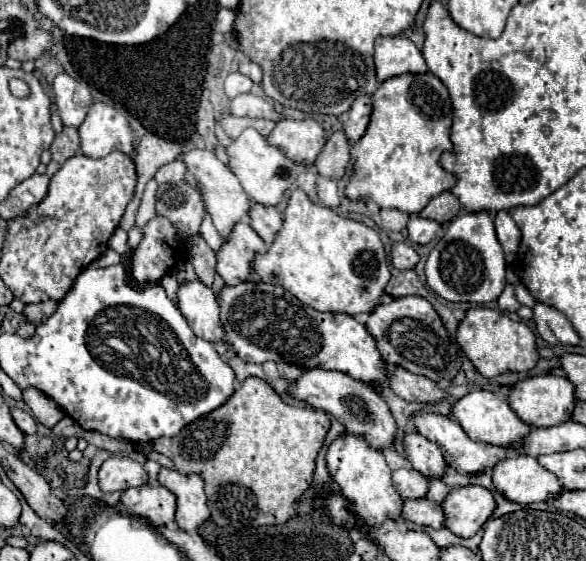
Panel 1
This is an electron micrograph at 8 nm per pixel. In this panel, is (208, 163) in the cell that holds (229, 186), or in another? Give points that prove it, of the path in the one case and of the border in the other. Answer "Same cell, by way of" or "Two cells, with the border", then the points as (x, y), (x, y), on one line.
Same cell, by way of (218, 175)

